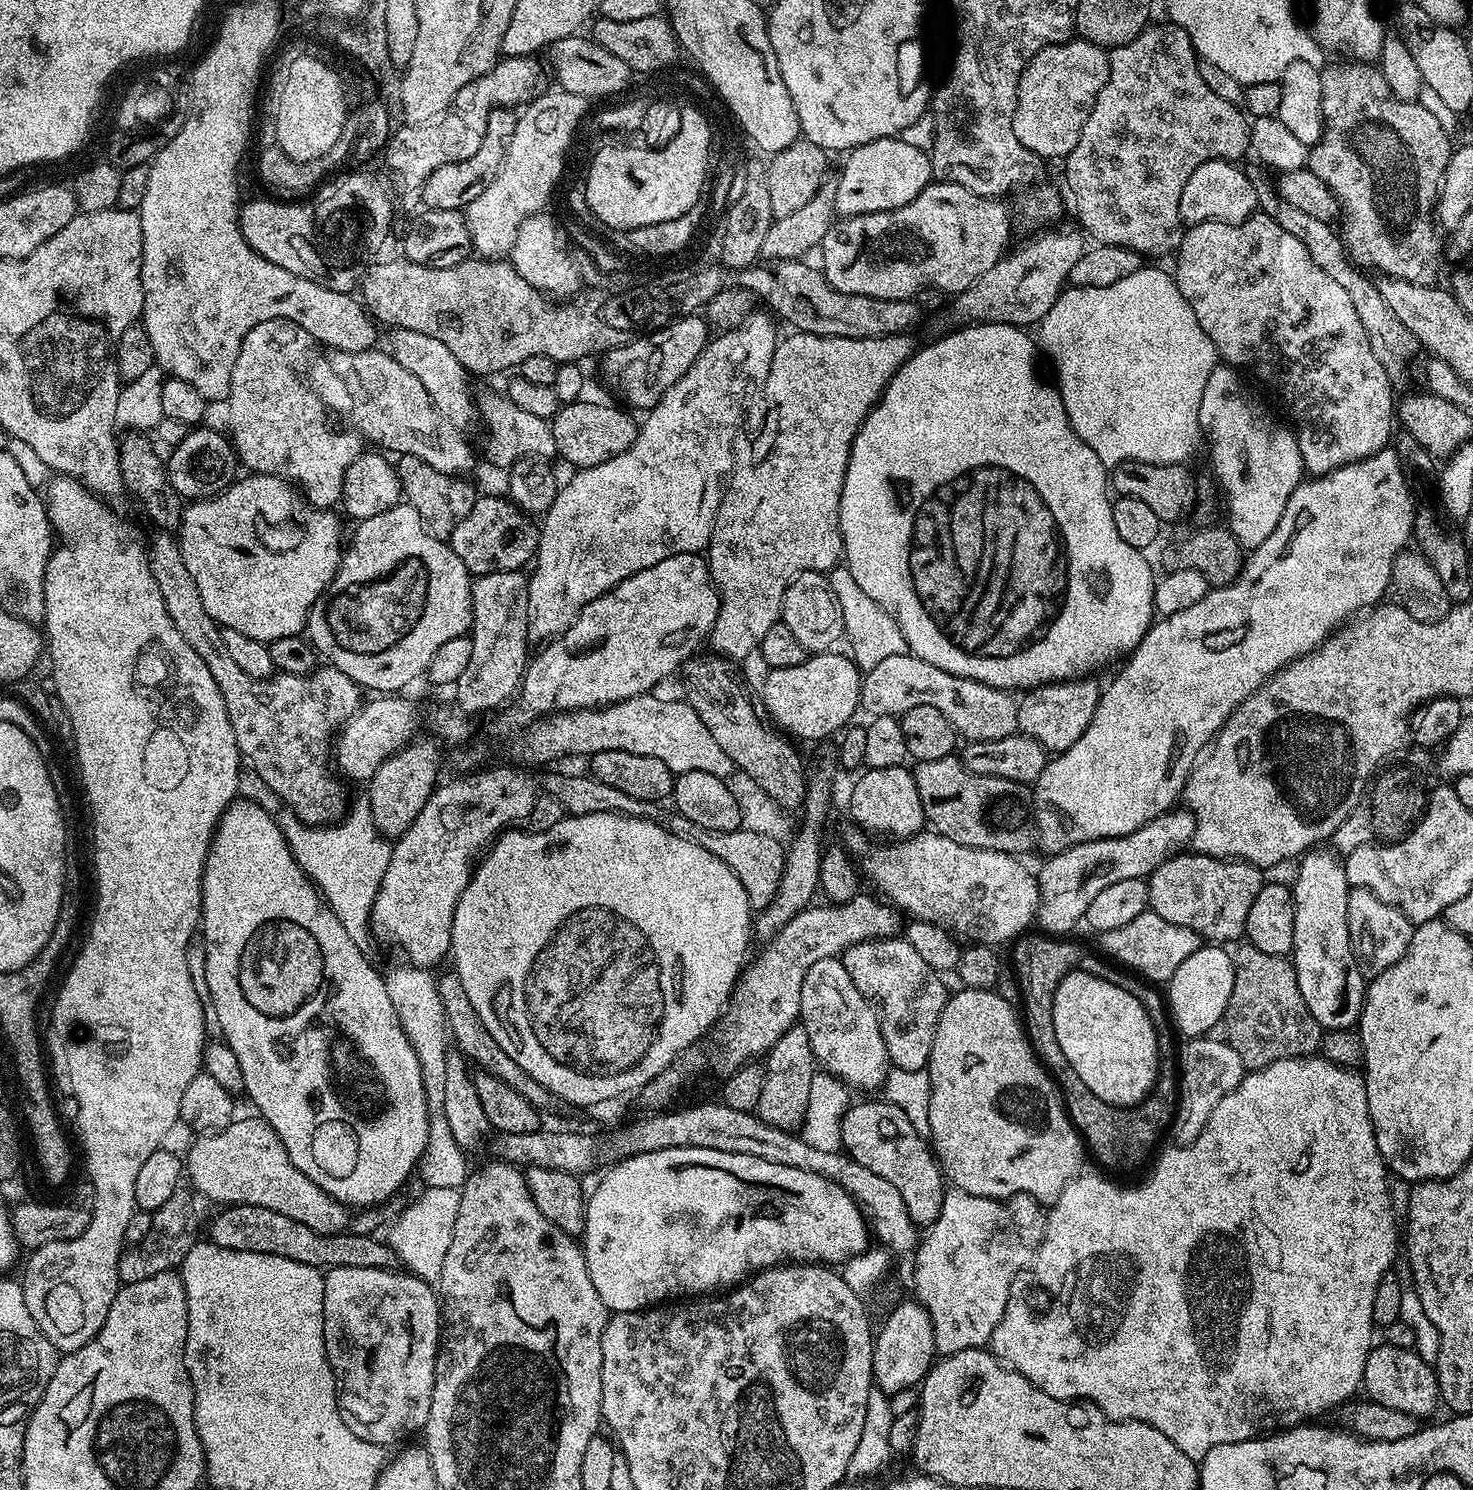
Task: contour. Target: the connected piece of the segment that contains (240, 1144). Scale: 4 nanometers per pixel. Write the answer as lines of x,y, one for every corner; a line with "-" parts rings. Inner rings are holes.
236,1118
220,1132
201,1135
186,1154
186,1174
192,1178
191,1187
197,1193
200,1191
206,1199
213,1200
218,1204
216,1206
266,1206
266,1210
278,1210
278,1214
286,1214
286,1218
294,1218
294,1222
302,1222
302,1226
308,1226
310,1230
323,1236
336,1236
349,1227
349,1209
339,1204
330,1194
323,1192
314,1182
310,1182
310,1178
306,1178
306,1174
302,1174
302,1170
298,1170
298,1166
290,1162
278,1134
259,1118

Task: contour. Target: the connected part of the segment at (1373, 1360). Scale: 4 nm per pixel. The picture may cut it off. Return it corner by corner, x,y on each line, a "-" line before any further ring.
1387,1342
1377,1343
1368,1353
1362,1388
1372,1395
1369,1397
1375,1403
1417,1418
1430,1415
1440,1400
1440,1385
1436,1382
1433,1365
1423,1361
1415,1351
1398,1350

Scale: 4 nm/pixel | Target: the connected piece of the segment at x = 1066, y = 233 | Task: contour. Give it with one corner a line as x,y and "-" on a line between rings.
1079,227
1060,228
1057,232
1044,230
1041,236
1028,240
1017,252
1009,251
974,286
965,292
957,292
947,305
948,320
952,326
974,324
1039,325
1040,320
1054,306
1054,302
1068,284
1074,262
1082,258
1086,236

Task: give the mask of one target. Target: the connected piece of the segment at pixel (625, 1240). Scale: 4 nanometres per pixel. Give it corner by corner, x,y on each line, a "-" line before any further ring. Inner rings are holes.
698,1148
660,1149
637,1156
625,1156
623,1160
613,1163
609,1168
612,1169
601,1178
600,1185
593,1192
591,1189
587,1197
582,1247
586,1266
590,1270
590,1282
594,1282
594,1290
598,1290
598,1298
602,1298
602,1302
612,1314
639,1312
649,1306
668,1302
664,1300
678,1295
679,1292
712,1294
717,1290
728,1290
747,1281
749,1277
763,1269
774,1268
785,1262
819,1262
824,1266
843,1266
852,1257
860,1256
870,1248
868,1244
870,1225
855,1197
851,1196
841,1185
828,1180
822,1174
795,1169
794,1166
782,1166
750,1154

